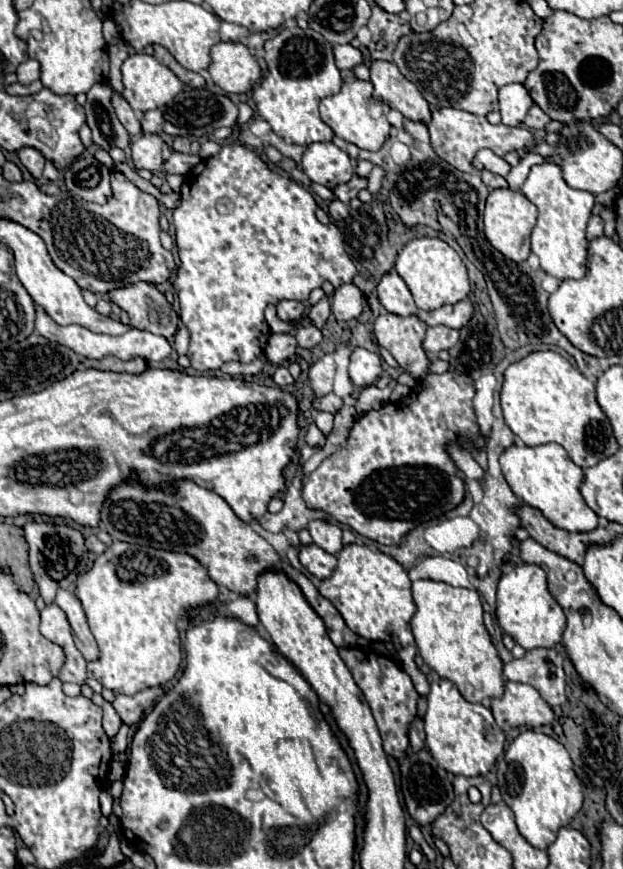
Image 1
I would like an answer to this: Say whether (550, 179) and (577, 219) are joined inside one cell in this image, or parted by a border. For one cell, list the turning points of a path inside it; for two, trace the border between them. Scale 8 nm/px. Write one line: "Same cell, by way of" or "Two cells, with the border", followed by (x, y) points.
Same cell, by way of (559, 184), (563, 195), (574, 216)

